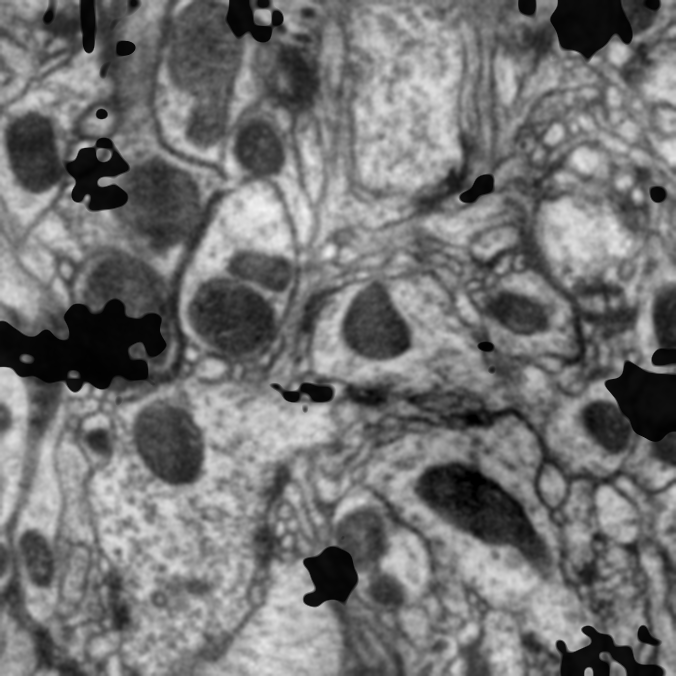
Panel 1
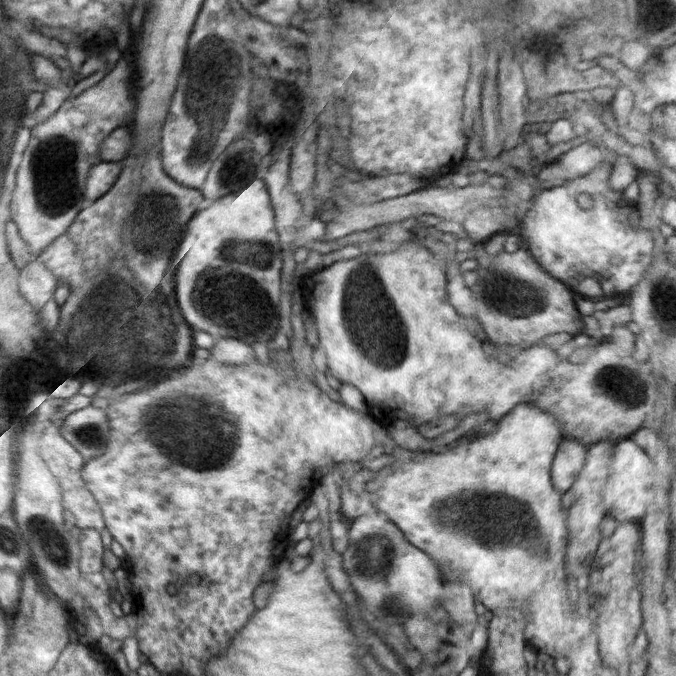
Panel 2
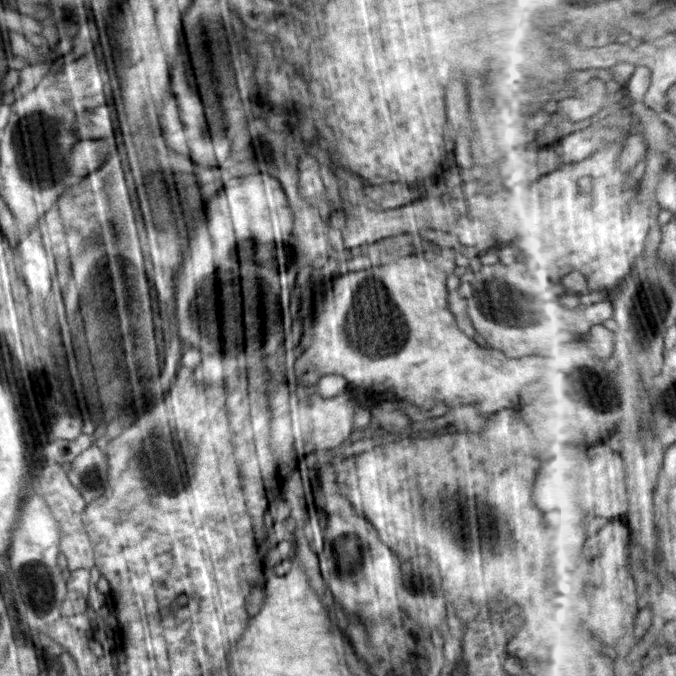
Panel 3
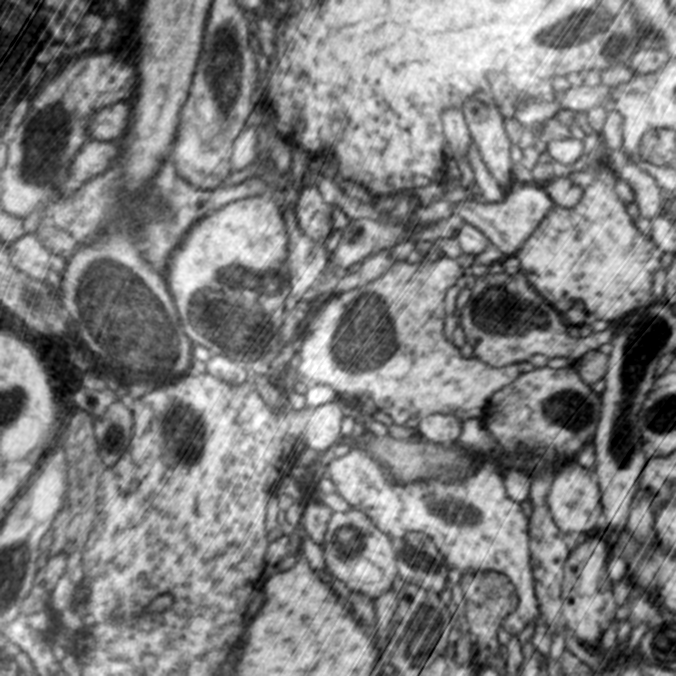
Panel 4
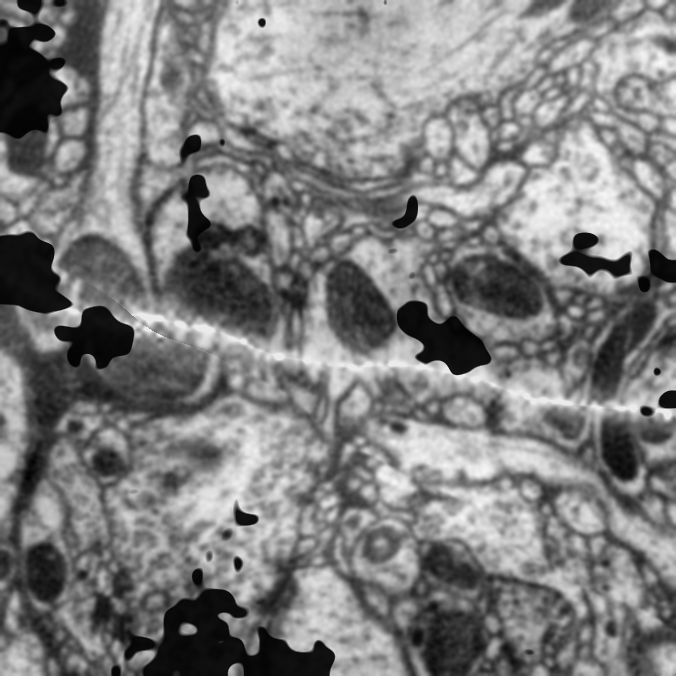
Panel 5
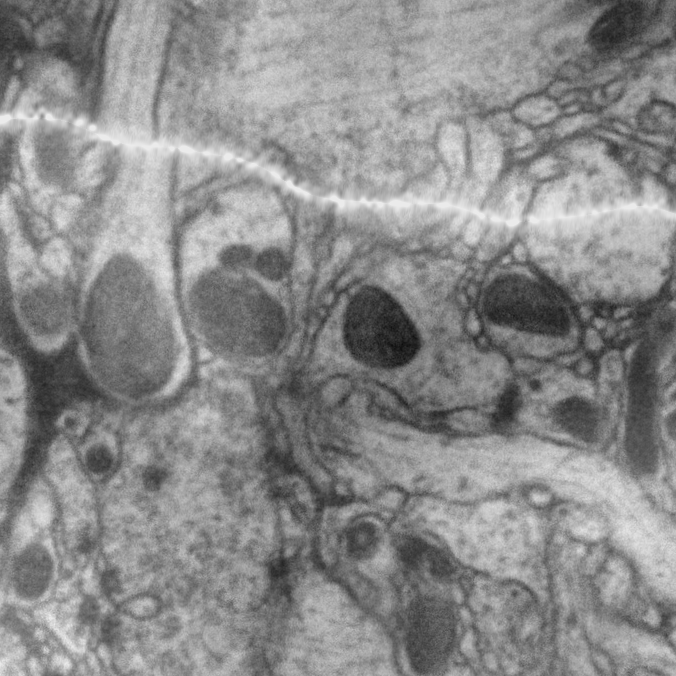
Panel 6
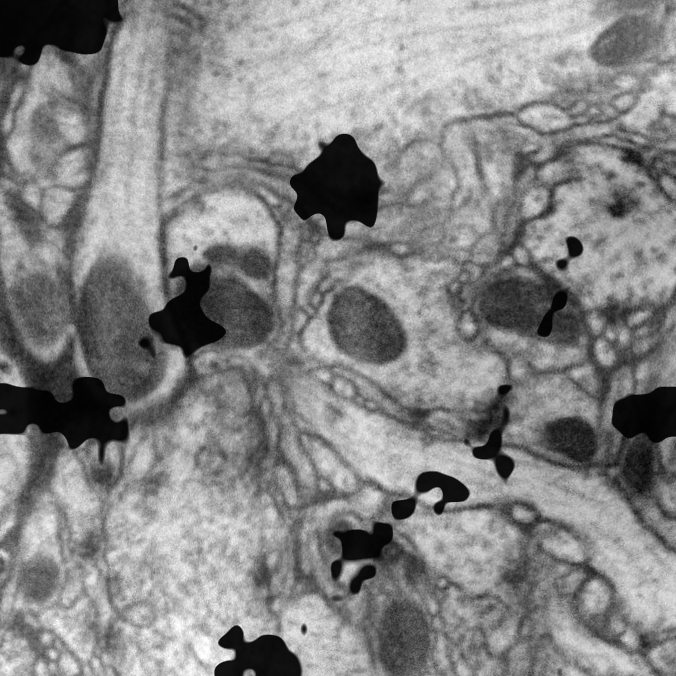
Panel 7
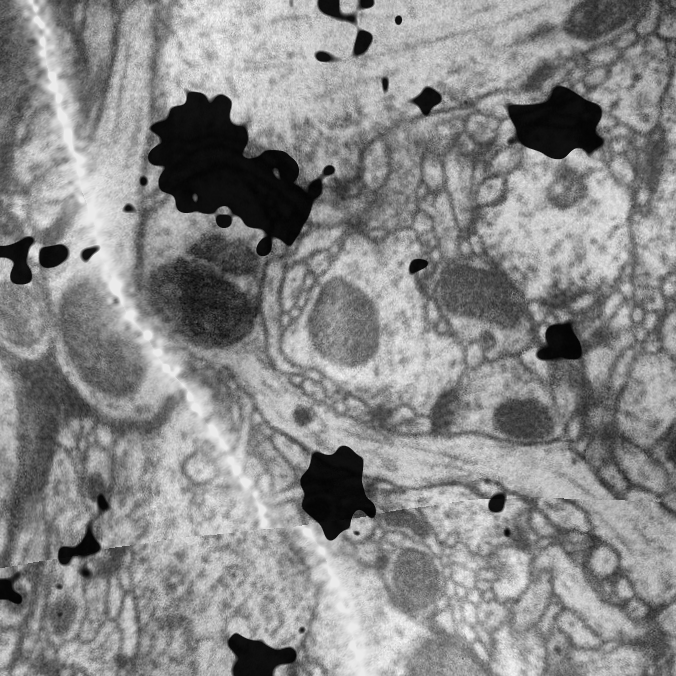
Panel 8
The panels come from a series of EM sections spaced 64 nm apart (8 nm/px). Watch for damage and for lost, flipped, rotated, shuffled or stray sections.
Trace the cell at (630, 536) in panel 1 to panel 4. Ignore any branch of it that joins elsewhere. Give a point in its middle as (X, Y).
(575, 502)

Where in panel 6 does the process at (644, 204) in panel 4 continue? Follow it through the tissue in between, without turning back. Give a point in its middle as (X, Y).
(654, 161)

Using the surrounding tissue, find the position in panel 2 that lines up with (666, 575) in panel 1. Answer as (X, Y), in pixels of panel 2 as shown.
(667, 561)

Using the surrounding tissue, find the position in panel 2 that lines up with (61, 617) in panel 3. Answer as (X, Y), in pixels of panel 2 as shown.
(79, 573)

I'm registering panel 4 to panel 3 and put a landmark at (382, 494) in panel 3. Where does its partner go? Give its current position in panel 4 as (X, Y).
(371, 490)

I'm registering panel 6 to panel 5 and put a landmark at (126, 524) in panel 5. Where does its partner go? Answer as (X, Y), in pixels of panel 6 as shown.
(114, 522)

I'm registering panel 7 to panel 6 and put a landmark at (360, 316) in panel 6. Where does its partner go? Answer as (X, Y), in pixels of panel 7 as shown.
(346, 314)

